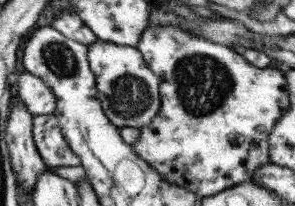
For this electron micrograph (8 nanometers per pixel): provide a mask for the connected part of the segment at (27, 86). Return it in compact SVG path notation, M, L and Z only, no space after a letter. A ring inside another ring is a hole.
M21 74L17 80L17 92L22 104L33 116L54 114L57 98L39 77Z

